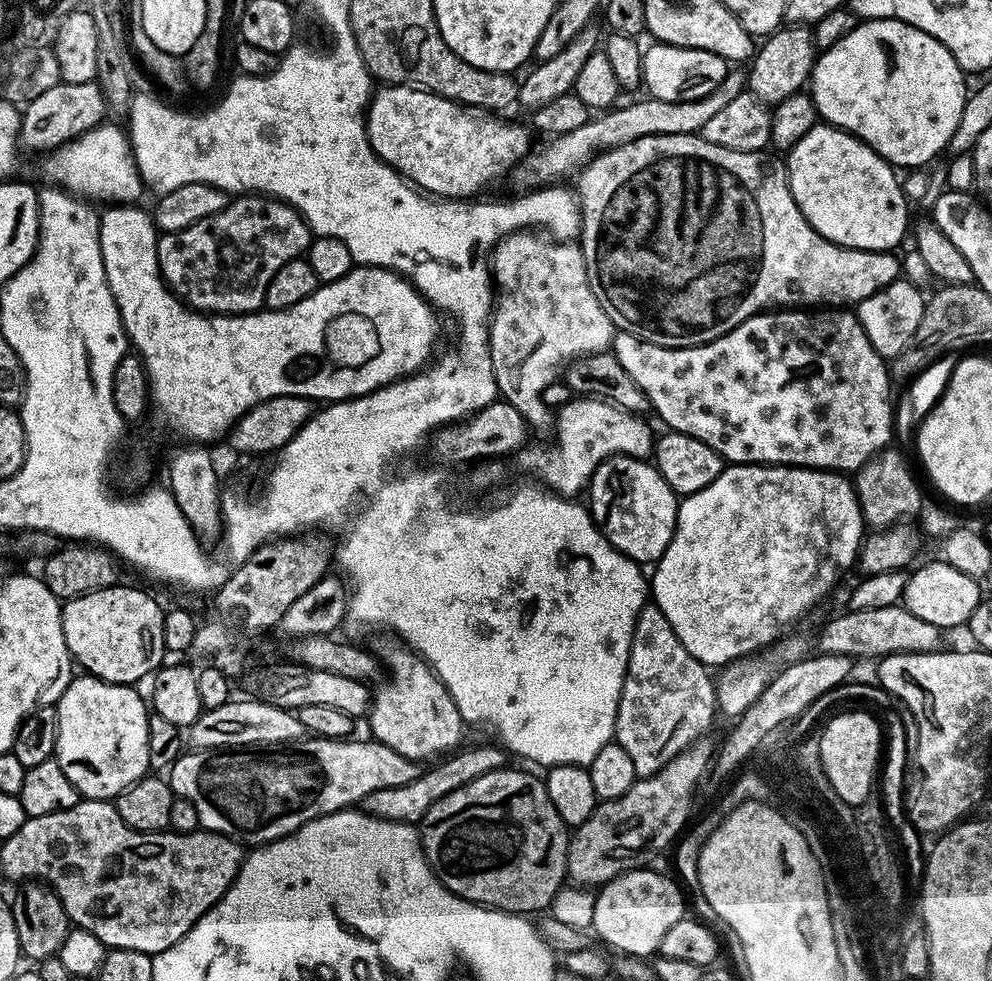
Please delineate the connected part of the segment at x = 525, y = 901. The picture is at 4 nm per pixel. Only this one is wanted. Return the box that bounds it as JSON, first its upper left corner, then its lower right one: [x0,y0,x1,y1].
[419,766,570,914]

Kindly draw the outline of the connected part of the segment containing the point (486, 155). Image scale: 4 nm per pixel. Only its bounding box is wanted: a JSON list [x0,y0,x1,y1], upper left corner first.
[366,84,529,198]

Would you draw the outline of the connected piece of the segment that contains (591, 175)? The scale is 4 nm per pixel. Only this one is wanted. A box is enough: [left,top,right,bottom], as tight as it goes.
[574,134,902,348]

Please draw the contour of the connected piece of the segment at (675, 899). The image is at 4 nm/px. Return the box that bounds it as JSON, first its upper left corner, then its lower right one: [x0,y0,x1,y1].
[591,866,686,958]

